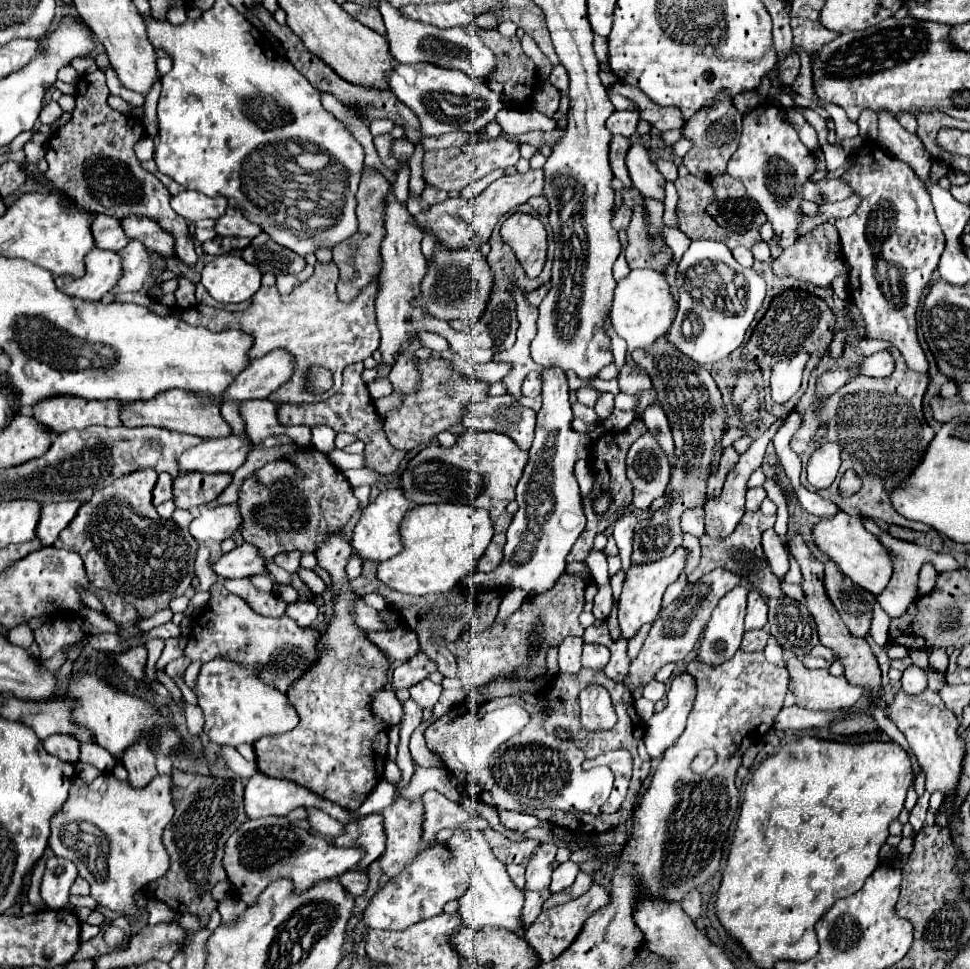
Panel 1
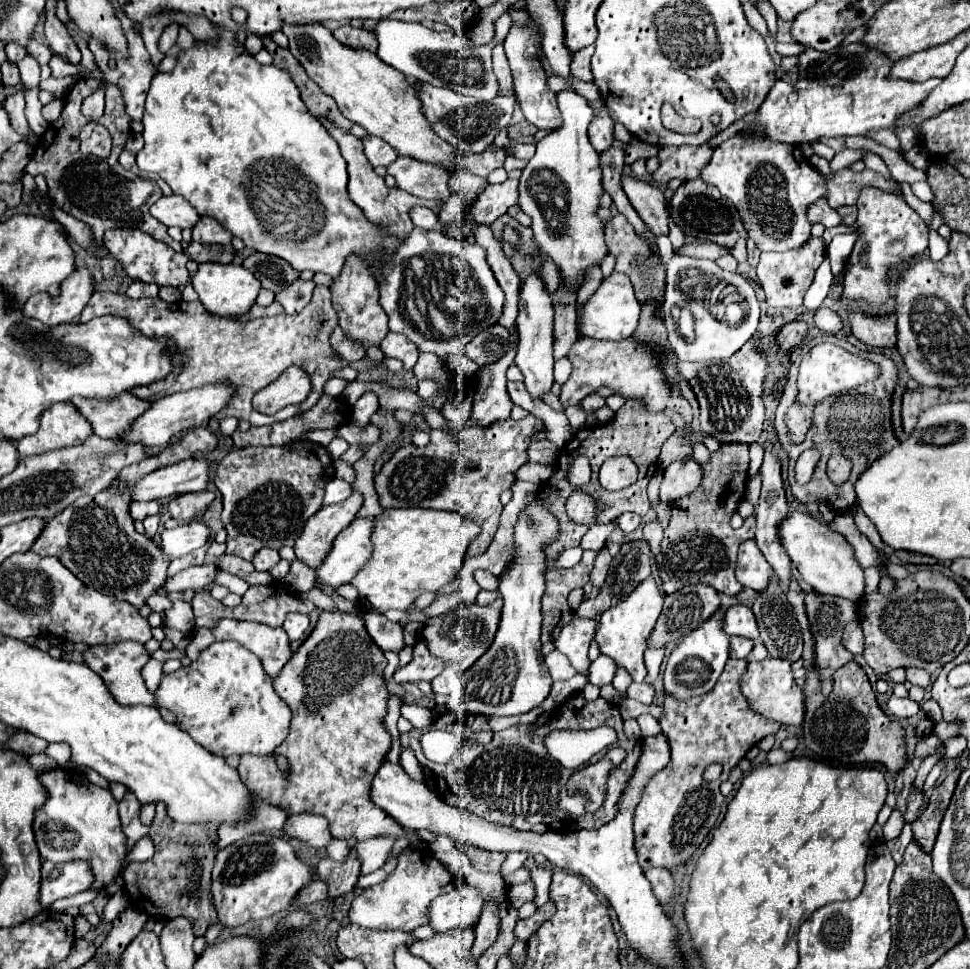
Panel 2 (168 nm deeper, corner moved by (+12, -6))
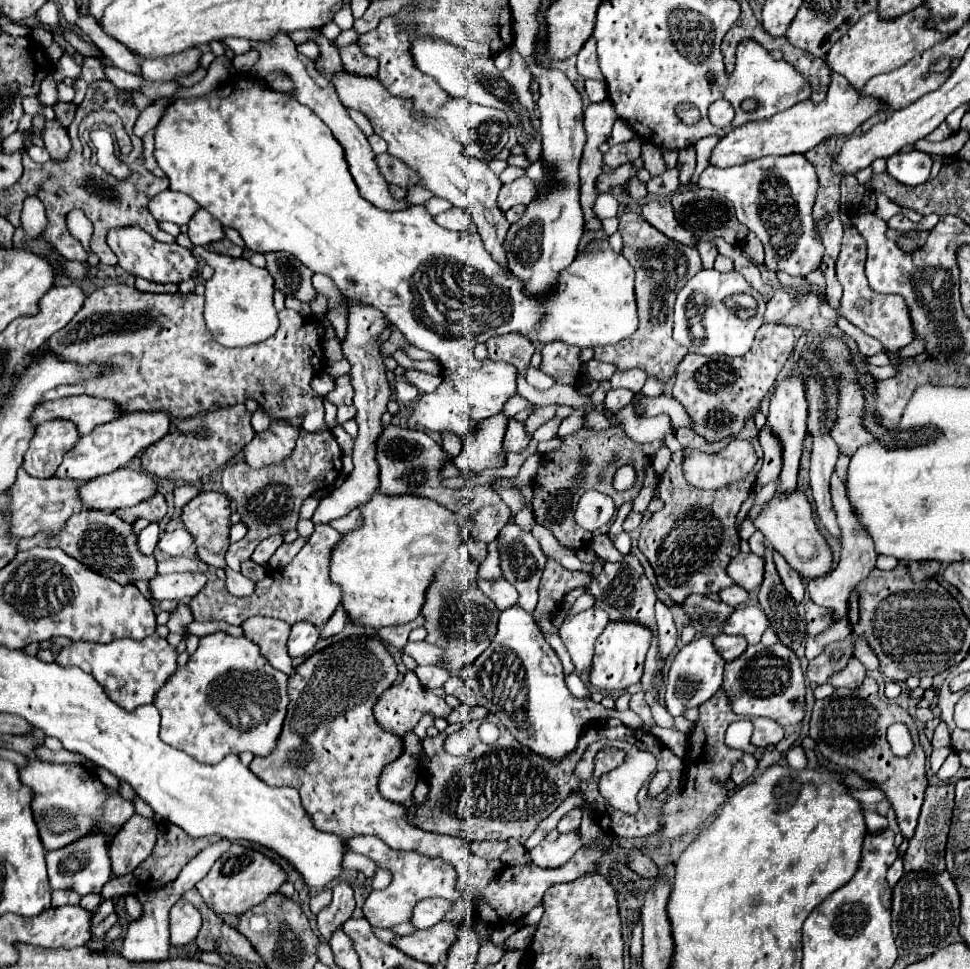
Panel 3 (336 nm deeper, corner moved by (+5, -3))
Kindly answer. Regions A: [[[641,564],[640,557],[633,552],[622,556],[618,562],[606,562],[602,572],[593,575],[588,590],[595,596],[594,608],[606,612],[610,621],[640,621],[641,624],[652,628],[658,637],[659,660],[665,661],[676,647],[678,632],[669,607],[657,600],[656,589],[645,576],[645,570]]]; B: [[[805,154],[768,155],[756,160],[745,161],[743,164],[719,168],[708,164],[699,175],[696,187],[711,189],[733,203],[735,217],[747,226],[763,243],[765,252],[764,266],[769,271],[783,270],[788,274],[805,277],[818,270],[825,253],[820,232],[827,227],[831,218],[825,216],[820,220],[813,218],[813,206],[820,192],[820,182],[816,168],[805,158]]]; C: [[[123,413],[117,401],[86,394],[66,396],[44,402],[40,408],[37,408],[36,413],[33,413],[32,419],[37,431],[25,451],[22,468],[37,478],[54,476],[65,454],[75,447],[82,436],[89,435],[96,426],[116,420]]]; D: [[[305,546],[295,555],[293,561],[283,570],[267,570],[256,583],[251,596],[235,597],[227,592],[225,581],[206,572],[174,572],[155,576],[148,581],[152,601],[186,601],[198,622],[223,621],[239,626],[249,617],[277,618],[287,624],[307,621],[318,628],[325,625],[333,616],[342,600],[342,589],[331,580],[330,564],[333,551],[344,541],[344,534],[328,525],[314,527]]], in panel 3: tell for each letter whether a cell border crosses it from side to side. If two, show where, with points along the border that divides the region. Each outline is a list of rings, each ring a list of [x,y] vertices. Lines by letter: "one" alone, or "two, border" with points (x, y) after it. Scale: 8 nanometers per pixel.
A: two, border (658, 602), (653, 606), (655, 631)
B: one
C: two, border (36, 425), (46, 419), (69, 419), (82, 435)
D: two, border (209, 576), (204, 586), (186, 601)

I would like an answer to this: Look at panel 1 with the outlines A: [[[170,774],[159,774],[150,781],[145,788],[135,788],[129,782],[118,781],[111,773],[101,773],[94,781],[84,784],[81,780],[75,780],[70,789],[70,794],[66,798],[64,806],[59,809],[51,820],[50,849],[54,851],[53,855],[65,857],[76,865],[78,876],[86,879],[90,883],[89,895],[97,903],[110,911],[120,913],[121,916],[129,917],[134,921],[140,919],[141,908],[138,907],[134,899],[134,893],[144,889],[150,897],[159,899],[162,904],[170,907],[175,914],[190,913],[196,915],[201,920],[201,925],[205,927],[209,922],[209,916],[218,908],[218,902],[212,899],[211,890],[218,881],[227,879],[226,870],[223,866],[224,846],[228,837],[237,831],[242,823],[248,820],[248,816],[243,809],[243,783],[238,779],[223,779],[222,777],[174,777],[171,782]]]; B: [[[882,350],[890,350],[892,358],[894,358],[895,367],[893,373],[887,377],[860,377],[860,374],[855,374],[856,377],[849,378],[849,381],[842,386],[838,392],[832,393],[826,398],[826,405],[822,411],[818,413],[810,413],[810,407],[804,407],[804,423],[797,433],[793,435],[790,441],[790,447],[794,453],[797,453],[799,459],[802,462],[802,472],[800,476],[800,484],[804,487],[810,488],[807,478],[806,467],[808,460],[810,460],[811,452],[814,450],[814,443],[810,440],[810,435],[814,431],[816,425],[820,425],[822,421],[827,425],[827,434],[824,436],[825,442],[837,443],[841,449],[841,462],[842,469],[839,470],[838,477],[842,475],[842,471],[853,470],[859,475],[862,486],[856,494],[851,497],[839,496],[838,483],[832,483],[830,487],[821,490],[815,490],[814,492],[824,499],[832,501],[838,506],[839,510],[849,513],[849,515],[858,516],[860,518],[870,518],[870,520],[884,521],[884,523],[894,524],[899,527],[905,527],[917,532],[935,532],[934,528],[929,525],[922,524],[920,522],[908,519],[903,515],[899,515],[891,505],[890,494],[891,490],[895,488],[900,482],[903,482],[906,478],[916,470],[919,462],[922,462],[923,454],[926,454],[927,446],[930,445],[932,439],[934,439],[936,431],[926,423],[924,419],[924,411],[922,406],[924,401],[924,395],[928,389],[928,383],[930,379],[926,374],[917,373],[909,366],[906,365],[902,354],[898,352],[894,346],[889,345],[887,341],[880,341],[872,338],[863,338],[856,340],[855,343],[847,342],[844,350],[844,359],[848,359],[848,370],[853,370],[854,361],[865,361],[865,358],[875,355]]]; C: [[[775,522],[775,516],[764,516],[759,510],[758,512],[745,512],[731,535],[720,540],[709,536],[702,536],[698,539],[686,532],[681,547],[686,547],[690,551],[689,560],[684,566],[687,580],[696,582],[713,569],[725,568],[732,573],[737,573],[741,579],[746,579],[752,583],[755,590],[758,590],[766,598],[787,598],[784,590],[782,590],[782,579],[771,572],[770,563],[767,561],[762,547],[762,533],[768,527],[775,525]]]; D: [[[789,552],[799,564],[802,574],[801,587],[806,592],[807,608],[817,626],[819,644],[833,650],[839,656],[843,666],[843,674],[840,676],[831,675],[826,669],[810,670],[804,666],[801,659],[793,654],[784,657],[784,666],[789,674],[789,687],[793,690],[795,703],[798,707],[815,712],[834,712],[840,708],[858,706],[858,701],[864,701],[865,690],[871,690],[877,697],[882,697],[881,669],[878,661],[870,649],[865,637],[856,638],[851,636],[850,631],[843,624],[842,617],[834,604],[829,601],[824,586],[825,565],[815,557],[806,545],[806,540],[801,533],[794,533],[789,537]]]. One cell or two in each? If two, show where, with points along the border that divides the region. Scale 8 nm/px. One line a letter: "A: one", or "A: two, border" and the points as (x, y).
A: two, border (172, 782), (174, 812), (161, 835), (169, 865), (162, 876), (144, 888)
B: one
C: two, border (699, 539), (700, 558), (695, 569), (687, 575)
D: two, border (843, 673), (848, 680), (858, 684), (864, 690)

